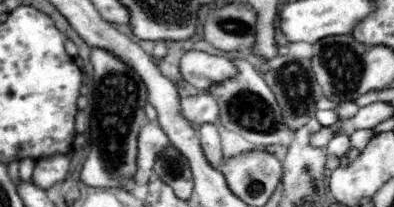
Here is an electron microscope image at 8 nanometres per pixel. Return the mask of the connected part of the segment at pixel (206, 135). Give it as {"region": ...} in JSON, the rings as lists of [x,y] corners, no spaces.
{"region":[[[204,123],[200,127],[200,141],[202,141],[202,149],[206,159],[214,165],[220,167],[222,161],[222,149],[220,149],[220,135],[218,135],[218,127],[214,123]]]}

